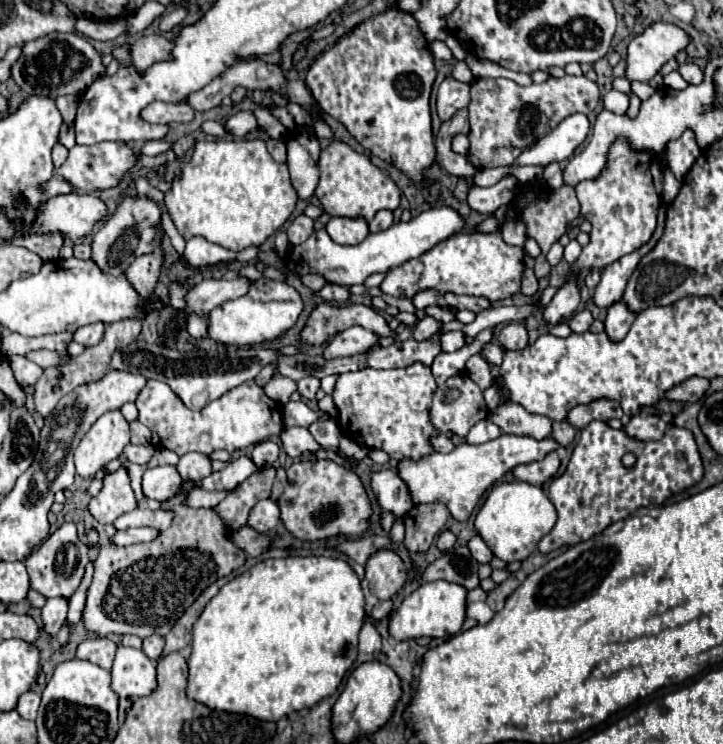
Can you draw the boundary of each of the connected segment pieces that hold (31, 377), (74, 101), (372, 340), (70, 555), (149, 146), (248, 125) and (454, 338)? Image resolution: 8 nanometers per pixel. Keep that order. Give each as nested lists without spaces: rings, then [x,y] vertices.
[[[10,356],[8,360],[10,360],[12,372],[14,372],[14,378],[18,380],[18,384],[20,384],[22,388],[32,386],[32,384],[40,378],[40,374],[42,374],[42,368],[36,366],[34,362],[26,360],[24,356]]]
[[[73,95],[60,96],[55,100],[64,123],[72,124],[78,110],[78,98]]]
[[[353,326],[334,338],[334,342],[324,350],[324,358],[332,360],[338,356],[354,356],[372,348],[374,344],[378,344],[378,340],[380,336],[374,336],[374,332],[369,332],[361,326]]]
[[[72,522],[62,524],[58,530],[54,530],[50,538],[24,560],[30,574],[30,588],[42,594],[44,598],[52,598],[52,596],[70,598],[80,588],[88,562],[90,562],[88,546],[80,542],[80,538],[76,536],[76,524]]]
[[[152,140],[152,142],[146,142],[146,146],[142,148],[142,154],[156,156],[156,154],[160,154],[160,152],[166,152],[170,146],[172,146],[172,144],[168,144],[168,142],[156,142],[156,140]]]
[[[234,112],[226,120],[226,132],[234,138],[244,138],[248,132],[252,132],[256,128],[258,128],[258,124],[256,124],[256,118],[252,116],[252,112]]]
[[[458,330],[458,332],[448,332],[448,334],[442,334],[440,342],[442,342],[442,350],[444,352],[456,352],[458,348],[462,348],[466,342],[464,342],[464,332]]]

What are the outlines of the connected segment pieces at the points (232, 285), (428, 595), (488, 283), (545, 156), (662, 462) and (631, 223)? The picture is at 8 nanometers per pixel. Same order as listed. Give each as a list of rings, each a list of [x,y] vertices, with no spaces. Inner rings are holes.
[[[238,276],[234,280],[202,280],[192,290],[188,290],[188,310],[198,316],[214,310],[218,304],[240,298],[250,290],[250,280],[246,276]]]
[[[436,580],[422,584],[418,590],[414,590],[410,596],[404,598],[400,608],[390,616],[388,620],[388,632],[394,640],[412,640],[412,638],[450,638],[460,632],[466,618],[466,588]]]
[[[500,232],[494,234],[454,234],[450,240],[436,244],[420,258],[408,260],[386,272],[380,284],[382,294],[412,298],[416,292],[436,288],[440,292],[484,296],[488,300],[504,300],[520,290],[520,278],[524,272],[524,252],[518,246],[508,246]]]
[[[570,114],[550,136],[542,136],[538,144],[526,148],[522,156],[514,164],[530,164],[530,166],[548,166],[550,162],[562,162],[574,154],[574,150],[586,140],[590,130],[590,122],[584,114]]]
[[[590,422],[580,434],[580,442],[572,452],[566,472],[550,484],[548,498],[556,506],[558,522],[540,540],[538,550],[548,554],[564,546],[586,542],[610,524],[630,516],[636,508],[660,506],[672,494],[700,482],[700,478],[702,460],[690,430],[670,424],[662,440],[640,442],[628,438],[622,430],[612,430],[606,422]],[[626,452],[634,452],[638,458],[632,470],[622,466],[622,456]]]
[[[618,138],[610,144],[606,156],[606,168],[594,180],[584,180],[576,184],[576,196],[582,206],[582,216],[592,224],[590,242],[582,248],[580,258],[570,264],[572,278],[558,288],[554,298],[544,310],[544,318],[548,324],[558,324],[570,320],[580,304],[580,292],[576,286],[578,274],[584,268],[604,268],[622,256],[644,246],[656,228],[658,208],[662,204],[662,186],[664,186],[664,162],[654,152],[638,152],[630,146],[626,138]]]

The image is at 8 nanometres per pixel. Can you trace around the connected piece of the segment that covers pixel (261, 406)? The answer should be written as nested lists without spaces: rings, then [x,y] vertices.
[[[148,380],[144,390],[140,392],[138,400],[138,420],[150,428],[156,444],[162,444],[164,448],[176,452],[178,456],[184,456],[186,452],[202,452],[212,454],[216,450],[240,450],[258,442],[264,442],[272,436],[278,436],[284,428],[282,424],[282,406],[274,404],[264,394],[264,388],[258,386],[254,380],[248,380],[218,400],[210,402],[202,410],[194,412],[184,406],[184,402],[170,390],[168,384],[158,380]]]

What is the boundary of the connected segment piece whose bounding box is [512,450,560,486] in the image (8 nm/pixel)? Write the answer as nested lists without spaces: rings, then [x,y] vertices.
[[[550,452],[546,454],[542,460],[536,460],[536,462],[530,462],[530,464],[522,464],[522,466],[516,466],[512,470],[512,474],[522,480],[522,482],[530,482],[534,486],[542,486],[544,482],[548,482],[550,478],[556,476],[560,468],[560,458],[558,458],[558,452]]]

